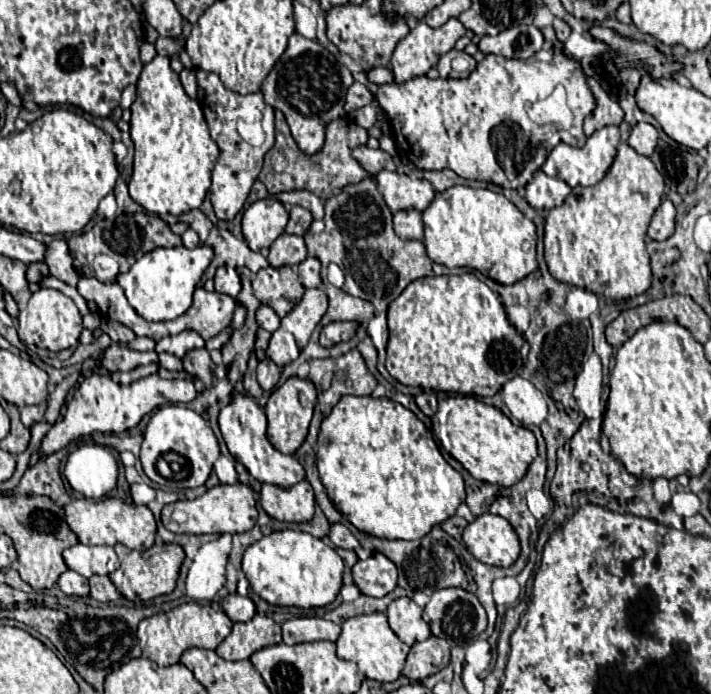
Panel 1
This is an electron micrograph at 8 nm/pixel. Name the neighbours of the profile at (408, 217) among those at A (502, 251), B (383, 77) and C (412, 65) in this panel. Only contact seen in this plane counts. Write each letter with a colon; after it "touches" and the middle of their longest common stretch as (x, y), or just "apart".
A: touches (423, 226)
B: apart
C: apart

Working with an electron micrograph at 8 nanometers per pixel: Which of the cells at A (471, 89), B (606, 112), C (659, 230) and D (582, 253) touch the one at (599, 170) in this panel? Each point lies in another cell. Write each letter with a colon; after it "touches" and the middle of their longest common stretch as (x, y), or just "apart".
A: touches (568, 144)
B: touches (601, 128)
C: apart
D: touches (604, 175)

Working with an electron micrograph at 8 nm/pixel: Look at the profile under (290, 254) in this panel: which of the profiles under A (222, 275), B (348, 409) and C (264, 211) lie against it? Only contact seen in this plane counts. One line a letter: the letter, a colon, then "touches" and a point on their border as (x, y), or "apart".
A: apart
B: apart
C: touches (275, 239)

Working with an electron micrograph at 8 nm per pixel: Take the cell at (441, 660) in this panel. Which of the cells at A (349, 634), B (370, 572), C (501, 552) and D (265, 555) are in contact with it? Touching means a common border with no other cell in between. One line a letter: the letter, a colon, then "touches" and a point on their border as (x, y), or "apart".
A: touches (405, 660)
B: apart
C: apart
D: apart

